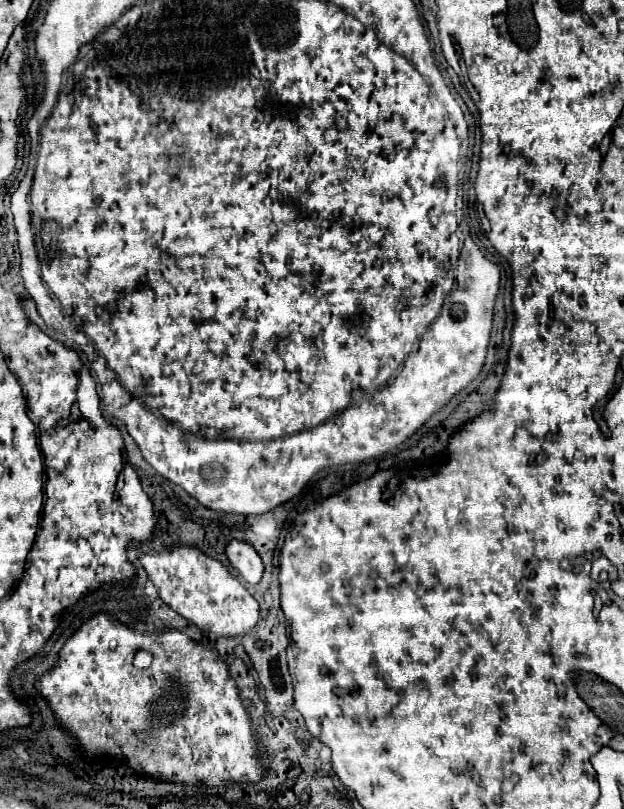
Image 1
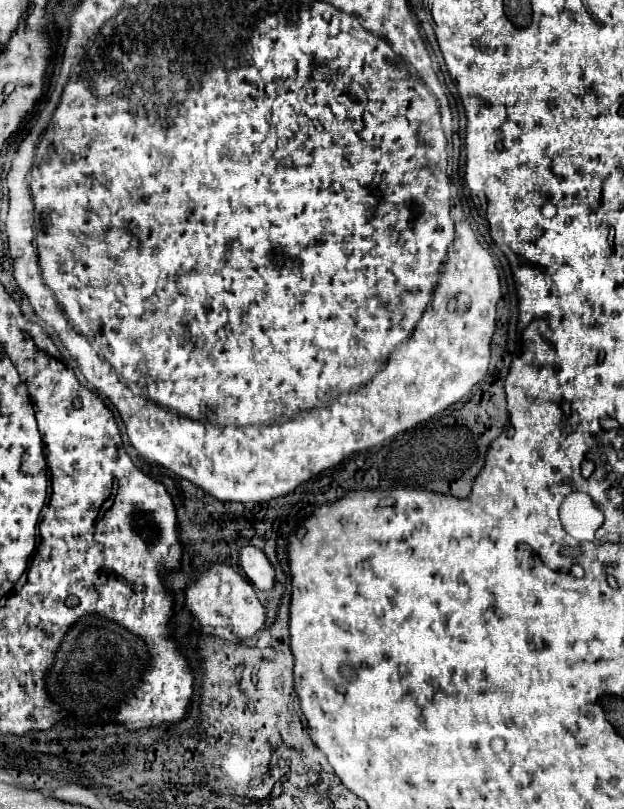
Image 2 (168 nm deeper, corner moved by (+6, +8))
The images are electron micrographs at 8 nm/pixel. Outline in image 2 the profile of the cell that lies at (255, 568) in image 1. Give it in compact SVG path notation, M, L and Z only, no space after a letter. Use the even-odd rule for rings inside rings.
M242 547L240 551L240 567L254 587L260 591L268 591L274 585L274 567L266 559L266 555L256 547Z

